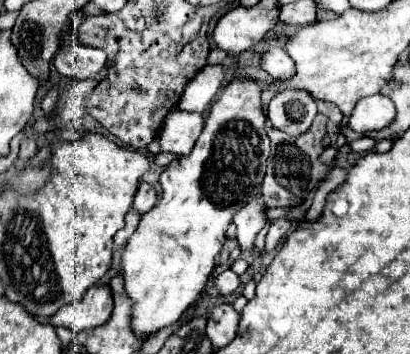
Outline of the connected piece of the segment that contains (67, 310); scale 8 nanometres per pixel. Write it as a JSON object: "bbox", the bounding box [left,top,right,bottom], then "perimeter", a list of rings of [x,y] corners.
{"bbox":[47,285,113,333],"perimeter":[[[107,285],[91,287],[81,301],[61,307],[47,321],[53,327],[69,327],[73,333],[81,333],[85,329],[93,329],[103,325],[111,317],[113,299]]]}

